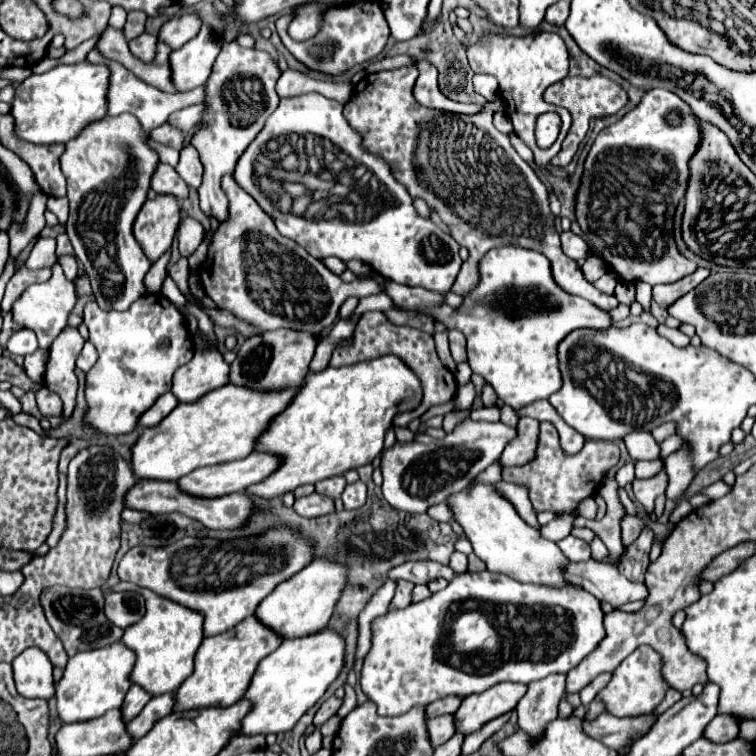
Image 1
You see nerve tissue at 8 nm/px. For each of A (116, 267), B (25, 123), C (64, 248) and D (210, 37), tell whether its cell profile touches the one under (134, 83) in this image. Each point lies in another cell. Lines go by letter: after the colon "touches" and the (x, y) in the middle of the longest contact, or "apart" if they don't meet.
A: touches (135, 116)
B: touches (109, 80)
C: apart
D: touches (191, 89)

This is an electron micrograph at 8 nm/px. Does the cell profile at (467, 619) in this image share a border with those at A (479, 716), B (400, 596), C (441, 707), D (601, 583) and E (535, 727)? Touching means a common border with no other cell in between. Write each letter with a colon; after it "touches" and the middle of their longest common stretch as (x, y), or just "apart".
A: touches (494, 684)
B: touches (400, 608)
C: touches (443, 697)
D: touches (586, 591)
E: touches (547, 675)

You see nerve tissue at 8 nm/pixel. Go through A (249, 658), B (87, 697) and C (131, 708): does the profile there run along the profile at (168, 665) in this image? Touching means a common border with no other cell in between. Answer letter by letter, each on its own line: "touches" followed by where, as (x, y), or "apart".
A: touches (193, 665)
B: touches (135, 658)
C: touches (144, 688)

